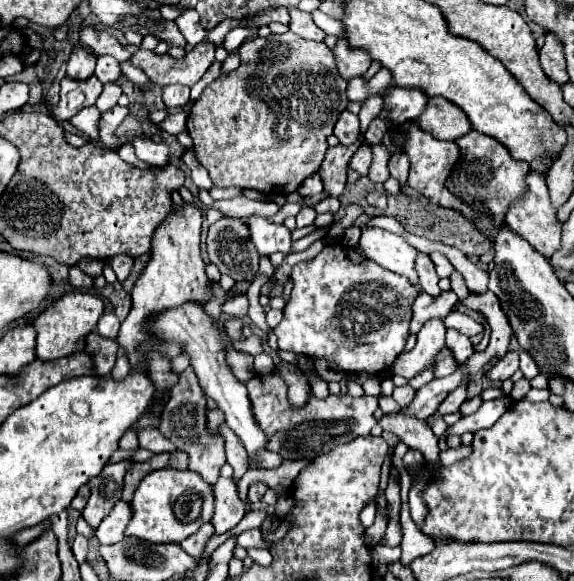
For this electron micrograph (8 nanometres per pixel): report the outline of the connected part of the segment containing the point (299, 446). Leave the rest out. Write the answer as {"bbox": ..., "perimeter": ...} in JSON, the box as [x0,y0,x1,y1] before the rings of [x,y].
{"bbox":[246,373,378,459],"perimeter":[[[276,373],[256,375],[246,383],[246,387],[254,417],[270,439],[268,449],[280,453],[284,459],[312,459],[316,455],[332,451],[334,445],[342,445],[354,437],[368,435],[374,427],[374,423],[370,423],[370,417],[374,417],[374,411],[378,409],[378,397],[330,395],[324,401],[312,397],[306,407],[290,409],[286,401],[286,385]]]}

